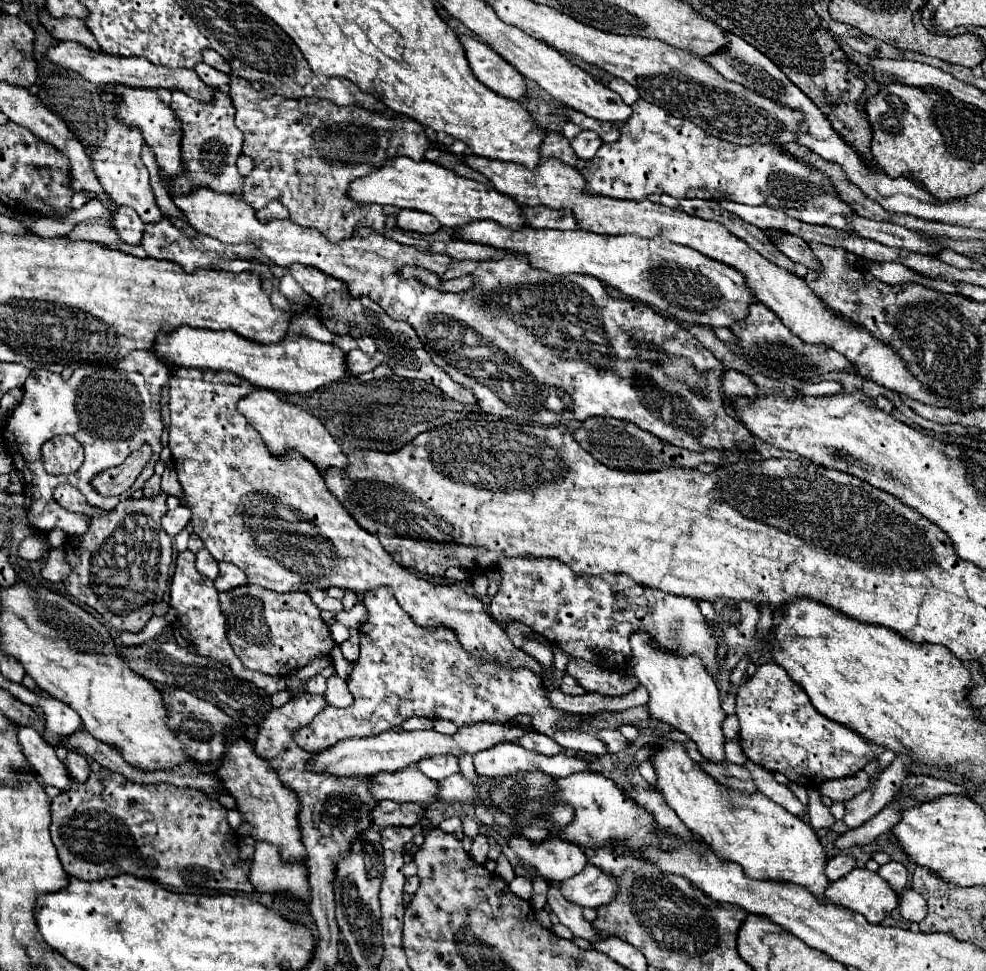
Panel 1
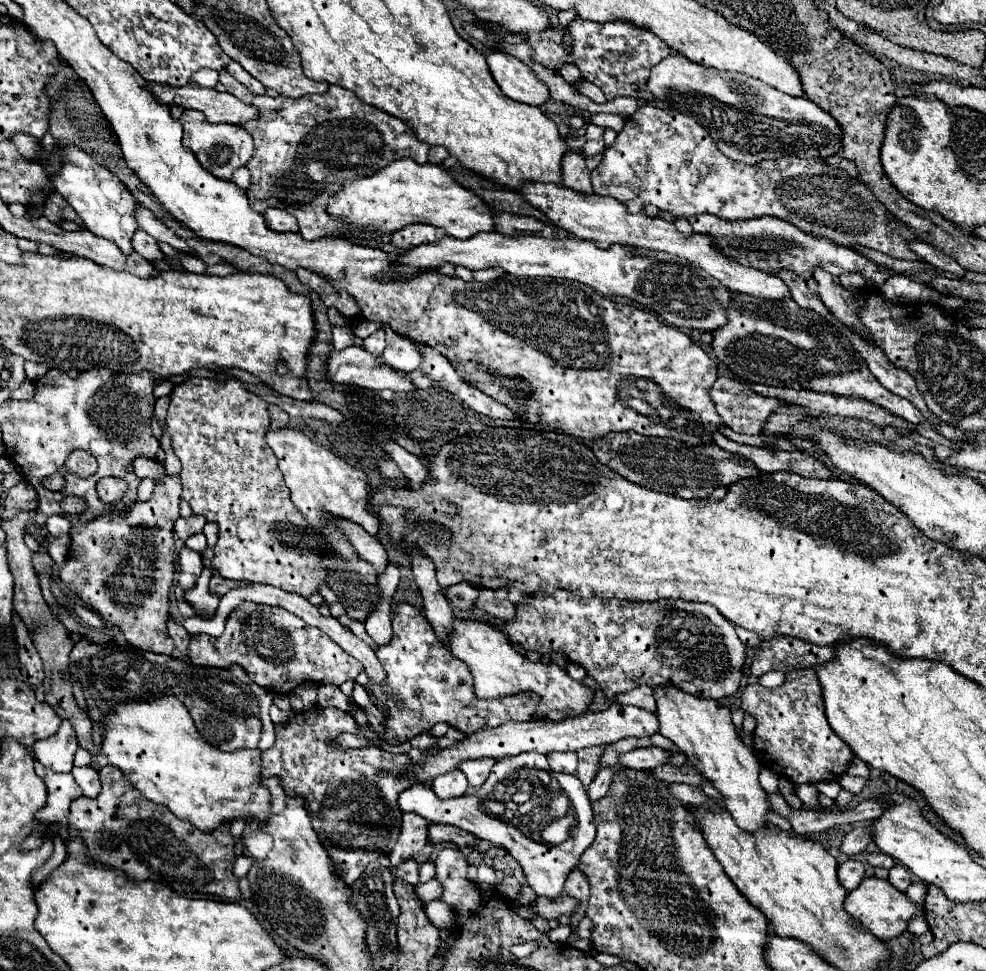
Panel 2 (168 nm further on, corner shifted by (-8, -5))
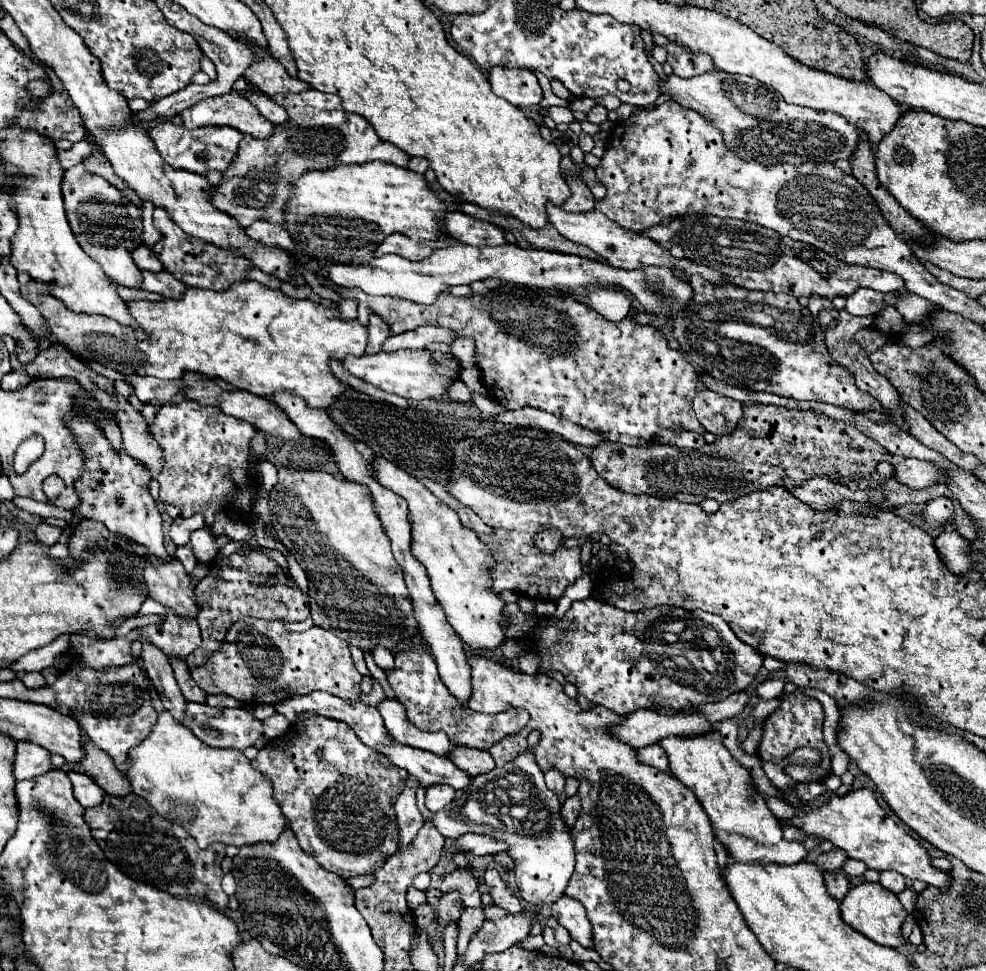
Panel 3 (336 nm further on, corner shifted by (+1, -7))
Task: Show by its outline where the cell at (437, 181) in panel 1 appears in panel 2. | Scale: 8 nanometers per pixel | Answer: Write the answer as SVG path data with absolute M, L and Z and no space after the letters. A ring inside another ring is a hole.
M411 158L391 162L383 170L375 172L375 176L343 184L343 190L329 200L327 212L331 212L331 216L351 220L351 226L357 228L357 232L343 236L353 242L365 238L387 238L395 230L415 222L441 226L447 236L455 236L461 240L471 238L477 232L495 230L493 210L479 196L475 196L475 192L457 184L441 166L421 166ZM373 232L377 236L373 236Z

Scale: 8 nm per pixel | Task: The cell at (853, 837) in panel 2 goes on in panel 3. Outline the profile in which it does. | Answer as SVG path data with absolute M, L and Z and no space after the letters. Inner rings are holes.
M832 848L830 852L818 856L814 864L816 864L822 872L834 872L834 870L840 870L844 862L846 862L846 854L842 854L842 850L834 850L834 848Z

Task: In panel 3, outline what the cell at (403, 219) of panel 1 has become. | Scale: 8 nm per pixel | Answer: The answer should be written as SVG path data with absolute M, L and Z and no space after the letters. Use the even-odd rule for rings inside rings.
M390 234L374 252L374 256L384 256L384 254L398 254L408 260L424 260L432 254L432 248L420 242L414 242L402 234Z

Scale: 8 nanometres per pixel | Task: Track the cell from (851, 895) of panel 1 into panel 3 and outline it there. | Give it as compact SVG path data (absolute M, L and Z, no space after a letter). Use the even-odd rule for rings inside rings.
M864 882L864 884L850 888L846 898L840 902L840 914L848 926L852 926L854 930L858 930L860 934L864 934L866 938L870 938L876 944L882 944L888 948L898 948L904 942L900 928L902 928L902 922L906 920L908 912L902 908L898 896L894 892L882 888L880 884Z

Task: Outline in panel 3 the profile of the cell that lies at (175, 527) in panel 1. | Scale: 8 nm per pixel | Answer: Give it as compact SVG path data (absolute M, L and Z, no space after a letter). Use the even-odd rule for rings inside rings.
M194 514L190 518L182 518L178 516L172 526L170 526L170 538L174 540L176 546L182 546L182 544L188 544L190 542L190 534L198 528L204 528L204 516L202 514Z

